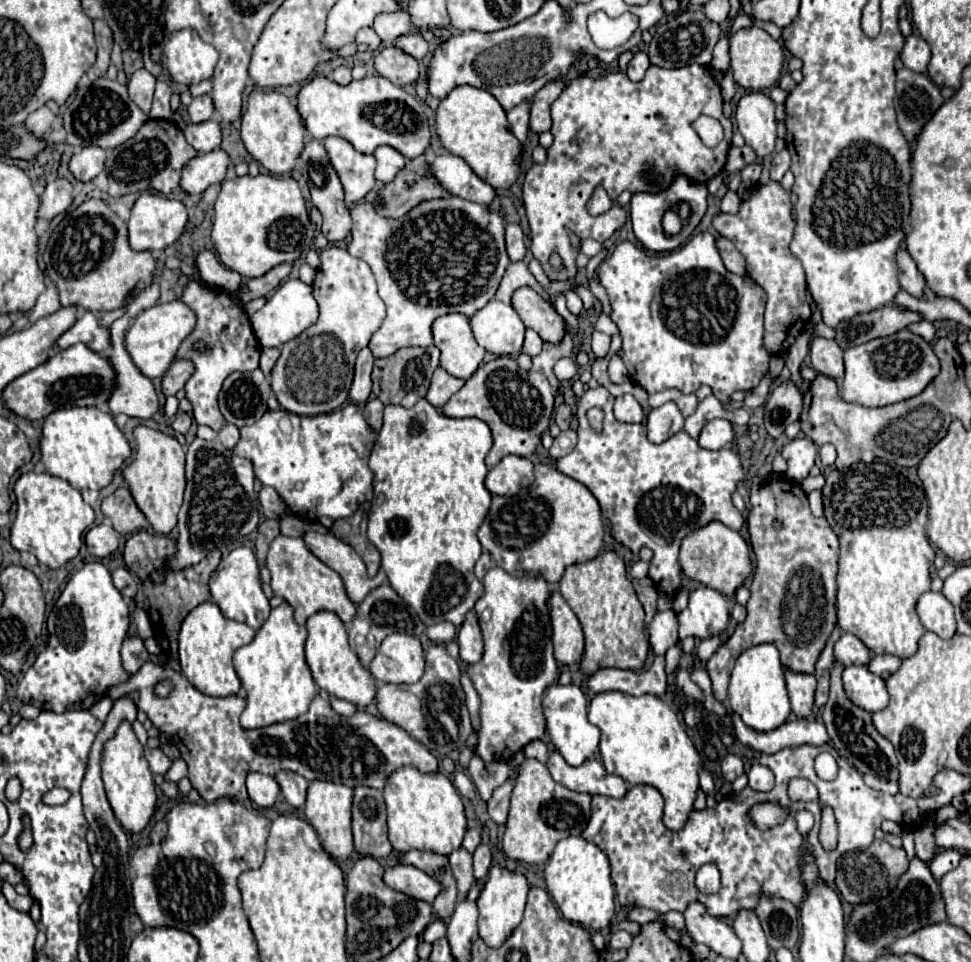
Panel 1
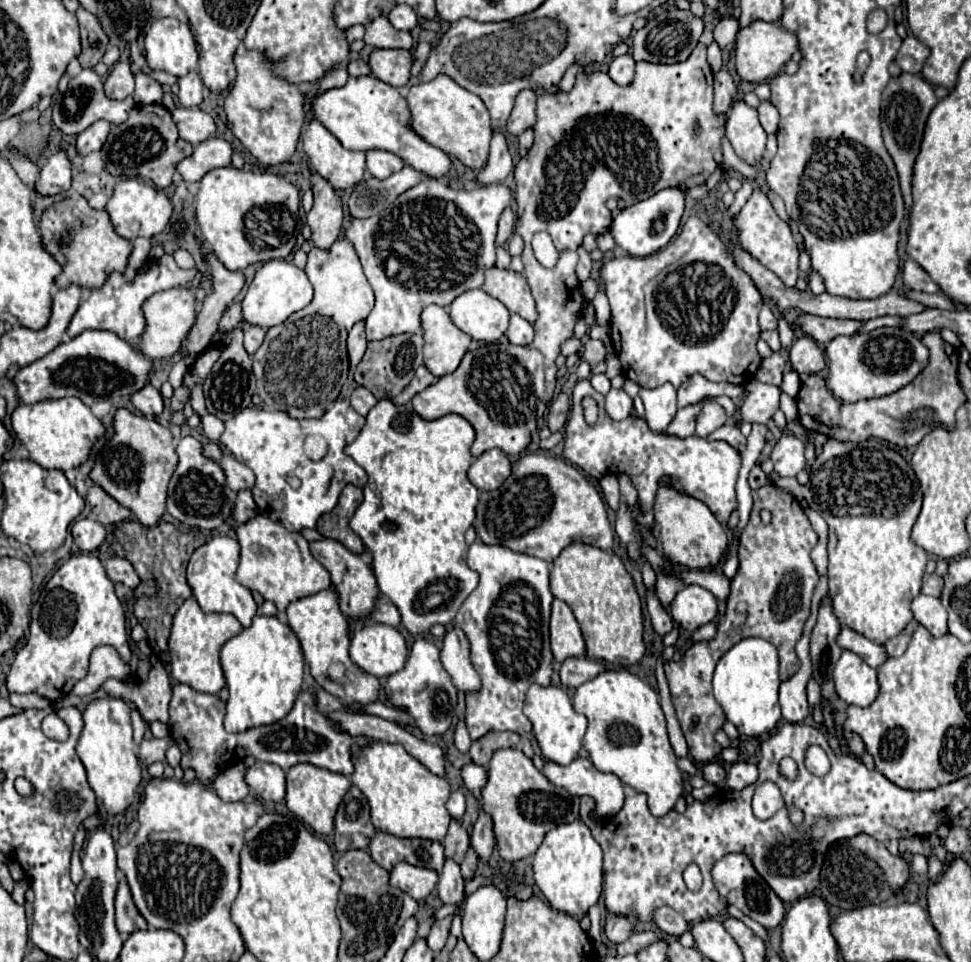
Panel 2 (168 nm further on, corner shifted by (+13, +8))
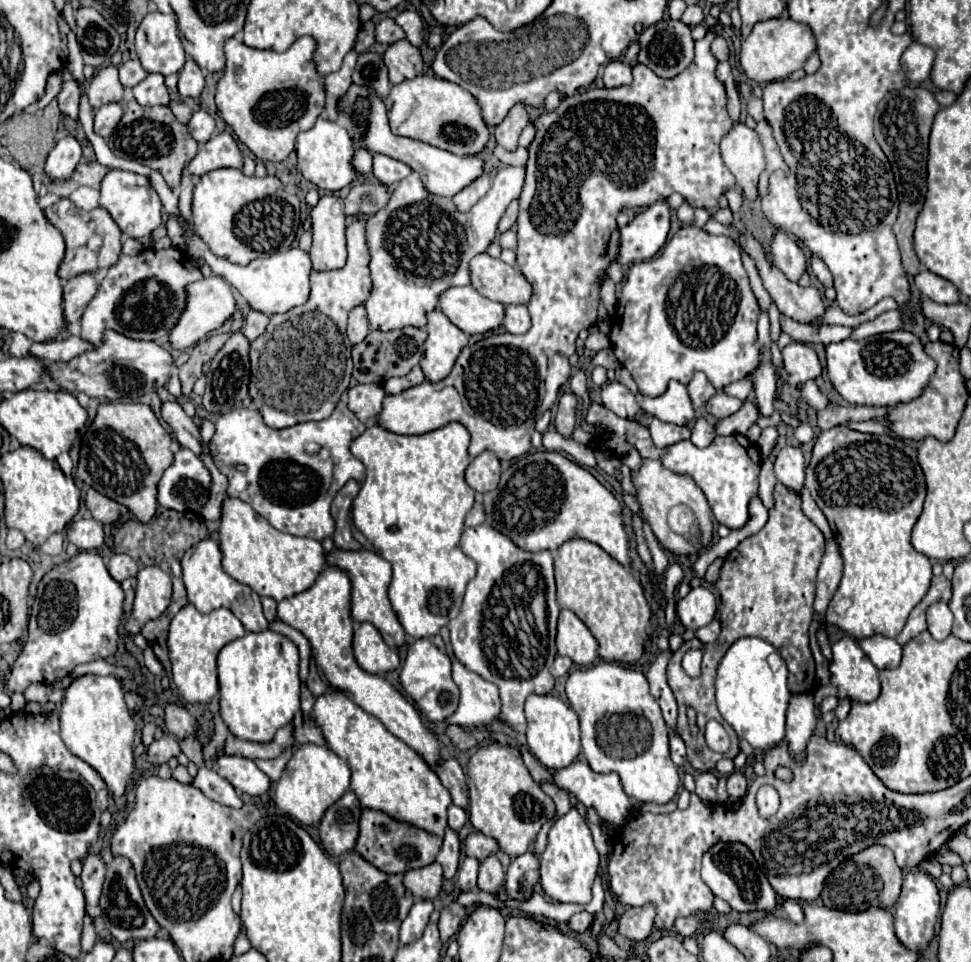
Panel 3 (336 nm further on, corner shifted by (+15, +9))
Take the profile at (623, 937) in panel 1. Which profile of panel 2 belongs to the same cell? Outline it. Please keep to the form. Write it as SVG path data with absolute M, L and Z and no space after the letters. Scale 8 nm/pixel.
M612 915L612 917L606 919L606 929L604 931L606 931L606 937L612 943L622 943L634 933L634 925L624 915Z

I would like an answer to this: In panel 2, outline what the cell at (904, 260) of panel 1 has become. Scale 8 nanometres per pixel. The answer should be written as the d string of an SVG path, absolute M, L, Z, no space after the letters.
M908 259L904 263L902 281L904 281L904 287L908 287L908 289L916 289L916 291L924 291L924 293L938 293L940 291L940 287L930 279L930 275L912 259Z

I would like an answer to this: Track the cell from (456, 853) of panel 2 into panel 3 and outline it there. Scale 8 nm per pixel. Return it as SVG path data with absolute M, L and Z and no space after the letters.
M472 832L472 834L468 834L468 836L462 840L462 852L464 852L466 856L474 856L474 858L478 858L478 860L484 860L484 858L490 856L490 854L496 854L504 866L510 864L510 858L508 858L504 852L498 850L496 840L492 840L490 836L484 836L482 832Z

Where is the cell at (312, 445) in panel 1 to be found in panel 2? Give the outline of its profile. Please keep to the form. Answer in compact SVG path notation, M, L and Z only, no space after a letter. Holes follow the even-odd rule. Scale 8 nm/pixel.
M348 399L334 401L322 419L292 419L282 411L248 407L224 423L220 443L256 473L252 495L258 513L276 517L288 531L302 531L314 529L318 519L334 509L340 491L348 483L360 489L366 485L366 471L344 453L344 447L358 437L364 423L366 419L350 407ZM310 433L320 433L330 445L322 461L310 461L304 455L302 445Z

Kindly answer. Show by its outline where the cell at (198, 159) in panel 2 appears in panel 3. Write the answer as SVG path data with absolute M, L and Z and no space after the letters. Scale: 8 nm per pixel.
M220 132L200 146L198 154L188 162L186 170L192 176L202 176L216 168L242 168L242 154L230 132Z

